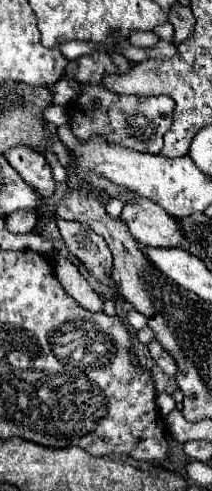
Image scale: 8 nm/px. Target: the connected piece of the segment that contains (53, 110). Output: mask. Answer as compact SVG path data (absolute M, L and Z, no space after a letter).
M49 106L43 110L45 118L49 122L53 122L55 126L61 126L61 124L67 124L69 122L69 116L67 116L67 110L63 106Z

